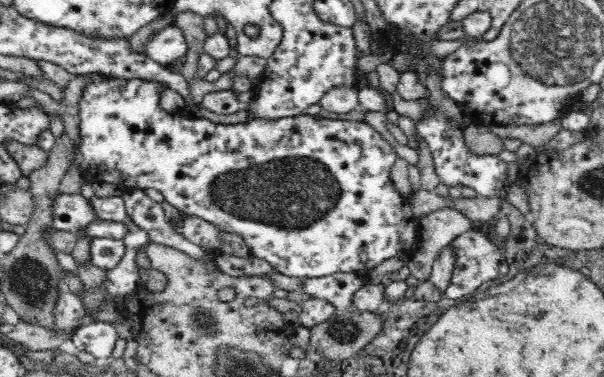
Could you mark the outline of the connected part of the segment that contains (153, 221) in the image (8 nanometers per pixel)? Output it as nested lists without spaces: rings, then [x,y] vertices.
[[[131,187],[128,192],[122,194],[121,198],[127,207],[129,219],[134,222],[136,227],[140,227],[148,233],[150,242],[170,246],[191,255],[196,260],[205,262],[205,264],[215,265],[215,261],[204,253],[201,246],[190,242],[173,230],[166,221],[162,205],[149,198],[144,190]]]

